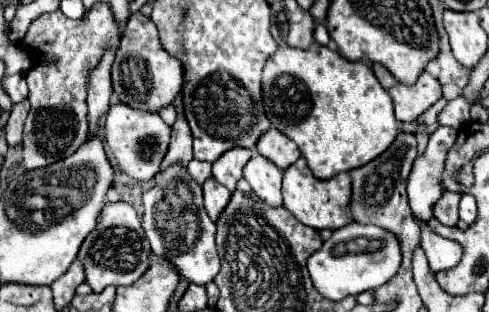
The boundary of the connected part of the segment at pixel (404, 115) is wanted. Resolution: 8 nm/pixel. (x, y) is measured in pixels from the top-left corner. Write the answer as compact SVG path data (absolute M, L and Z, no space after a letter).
M422 72L412 86L398 82L388 90L388 94L394 100L396 118L400 122L412 122L442 96L442 88L436 78L432 78L428 72Z

